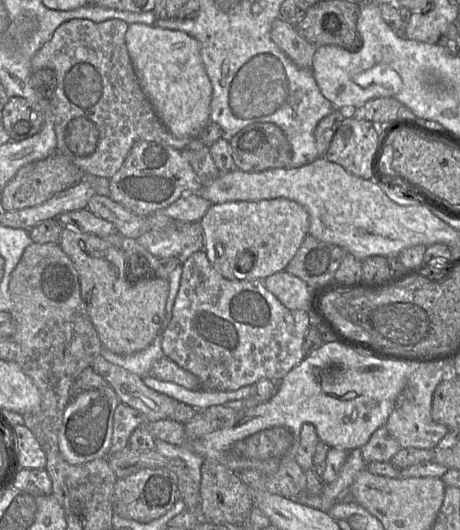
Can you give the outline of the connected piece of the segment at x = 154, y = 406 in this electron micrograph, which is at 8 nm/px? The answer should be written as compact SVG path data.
M98 355L91 364L115 390L120 402L141 411L147 422L169 419L179 401L149 388L142 377Z

